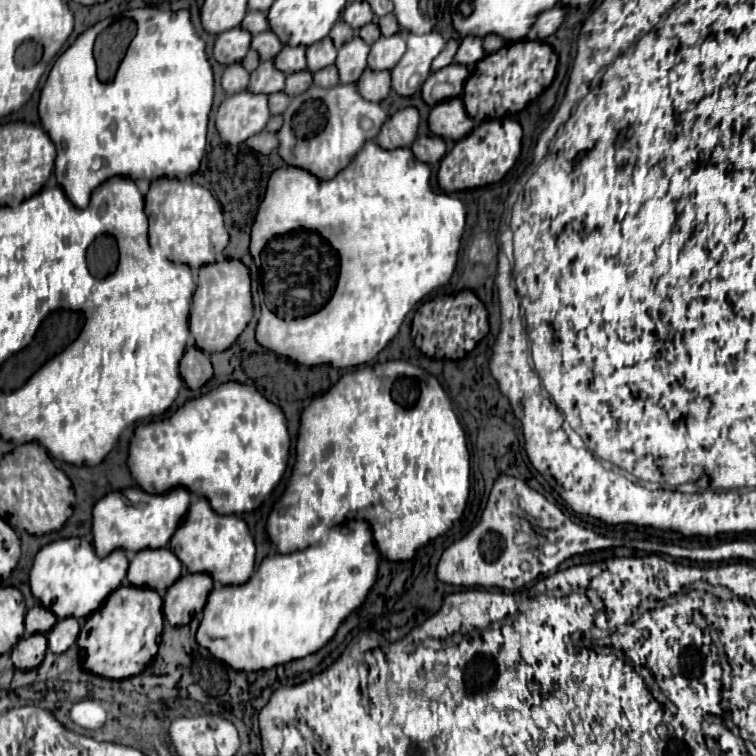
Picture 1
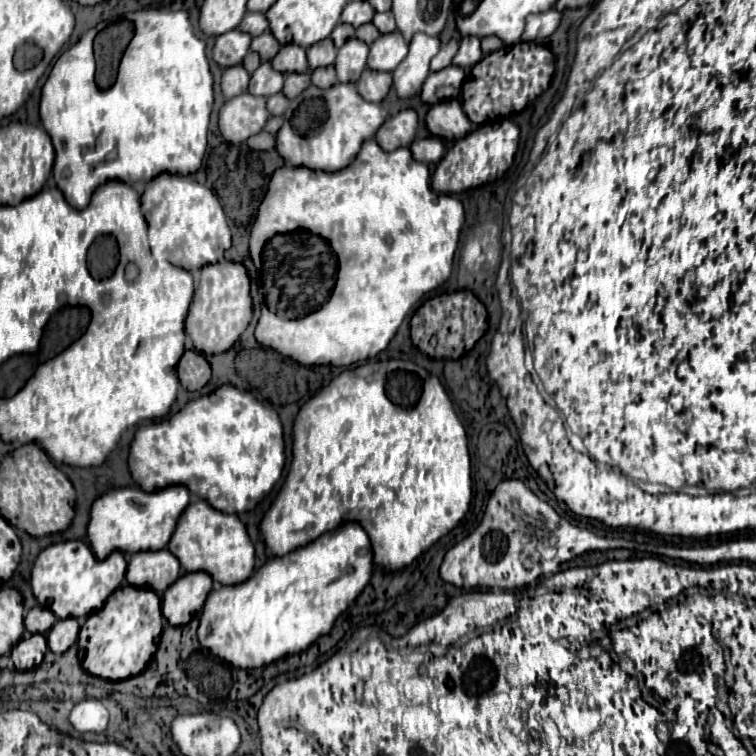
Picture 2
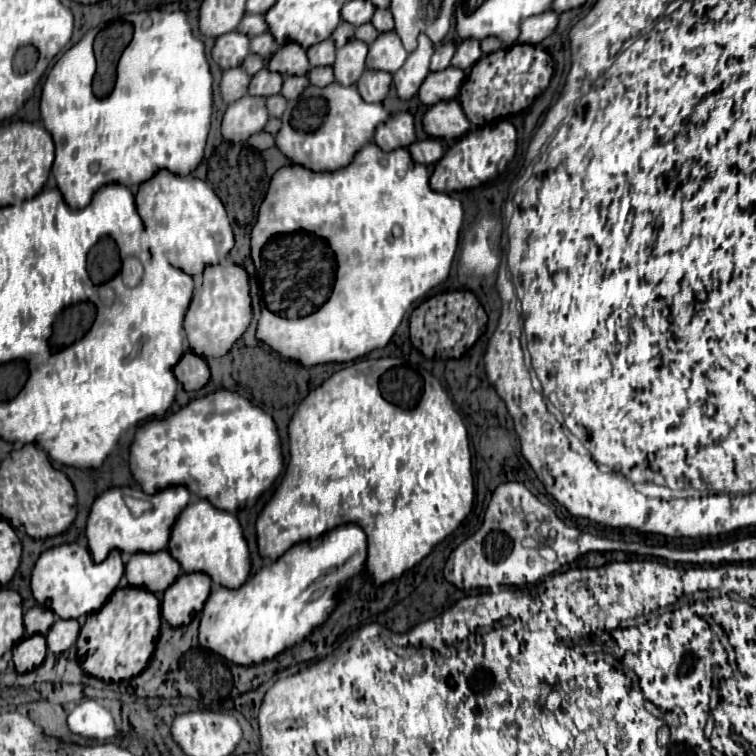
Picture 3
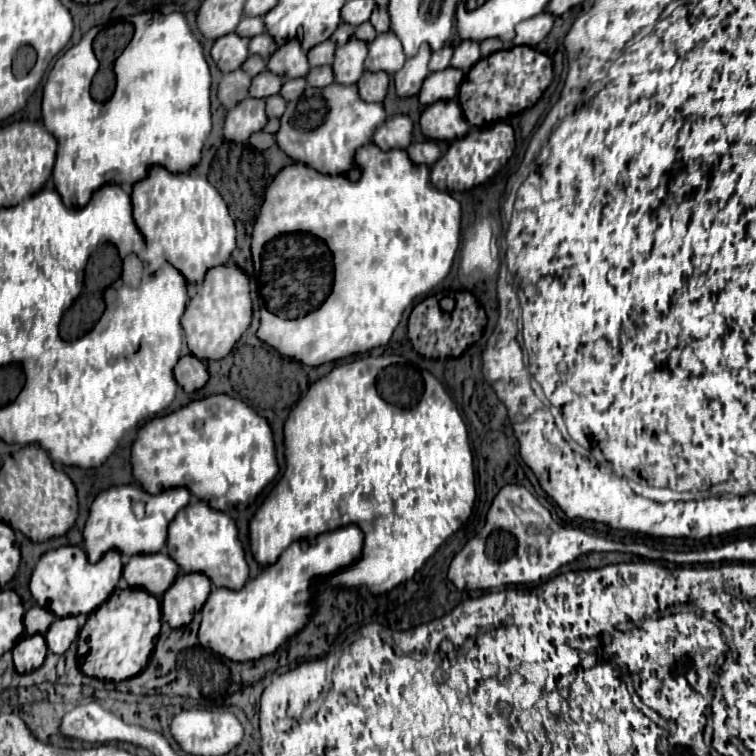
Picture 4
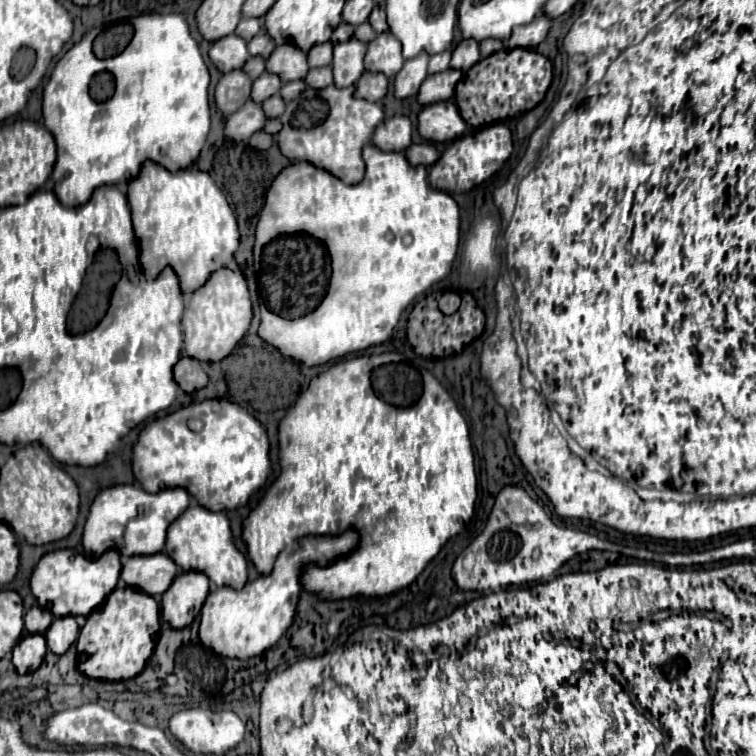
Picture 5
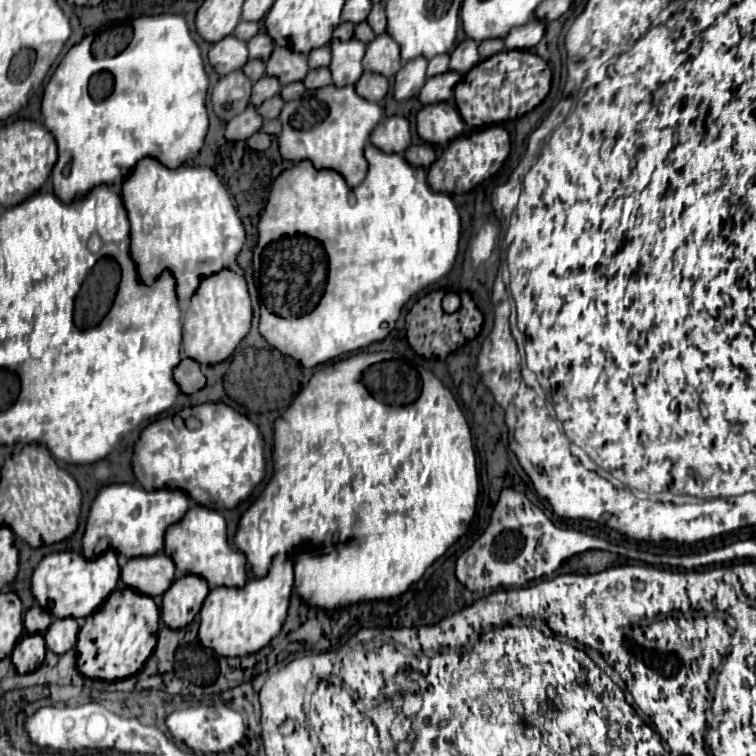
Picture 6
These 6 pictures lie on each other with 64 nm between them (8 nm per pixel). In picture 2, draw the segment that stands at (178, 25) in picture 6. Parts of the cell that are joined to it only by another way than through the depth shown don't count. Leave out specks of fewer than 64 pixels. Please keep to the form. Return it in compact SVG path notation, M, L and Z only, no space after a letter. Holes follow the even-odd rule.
M140 10L130 12L126 18L134 22L134 38L124 52L118 78L112 88L98 90L94 84L96 61L93 43L99 32L97 26L84 32L82 38L56 60L46 84L42 86L40 118L56 150L52 174L60 192L74 208L86 208L92 192L108 180L134 184L138 180L148 182L158 176L158 172L178 176L194 174L206 152L206 134L214 104L212 74L204 52L206 44L194 36L184 10Z

